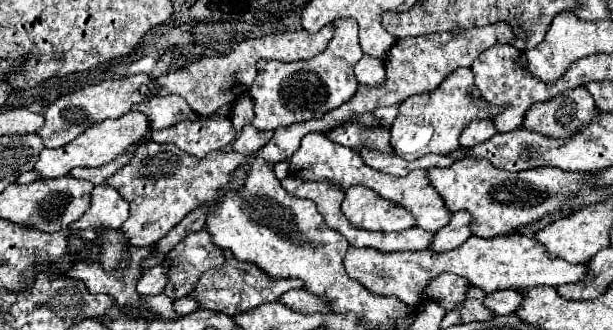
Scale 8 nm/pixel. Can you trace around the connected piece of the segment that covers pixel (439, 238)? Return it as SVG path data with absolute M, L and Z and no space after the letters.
M458 211L452 215L450 223L446 227L442 227L436 235L434 241L430 245L430 249L434 251L450 251L460 247L468 237L470 237L470 213L466 211Z

